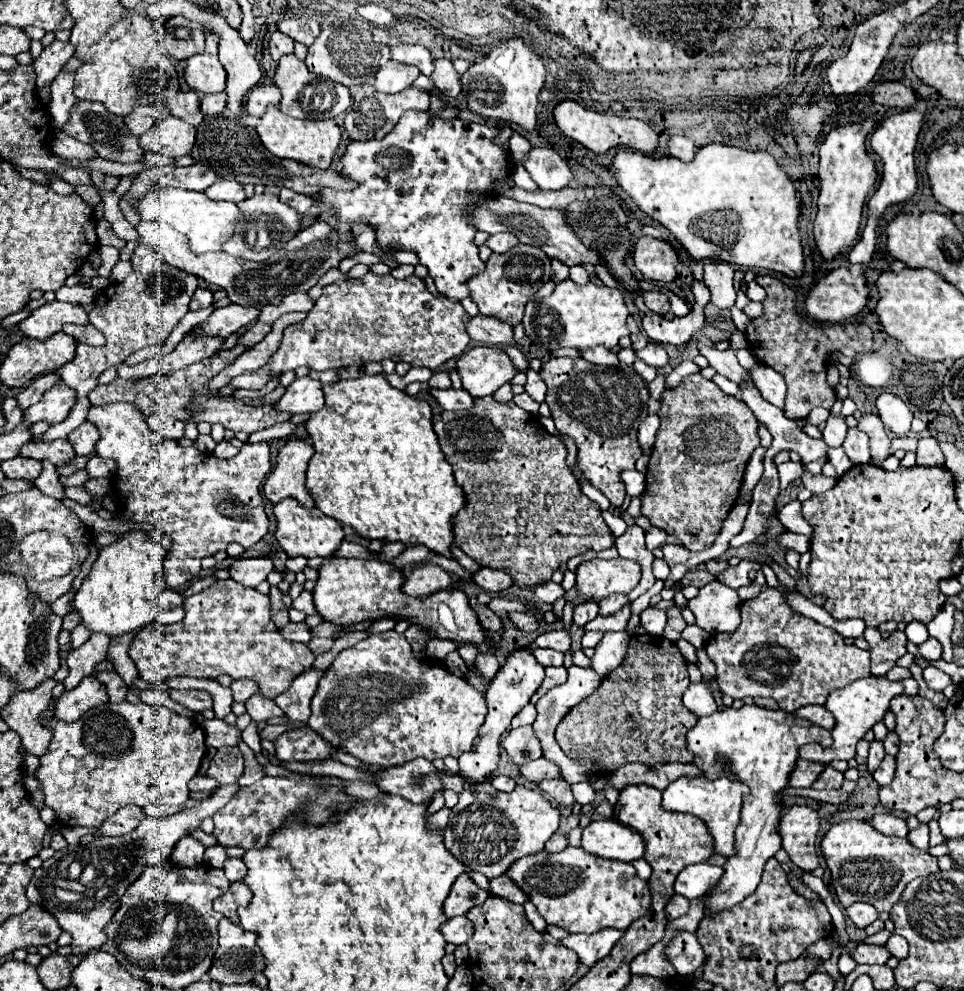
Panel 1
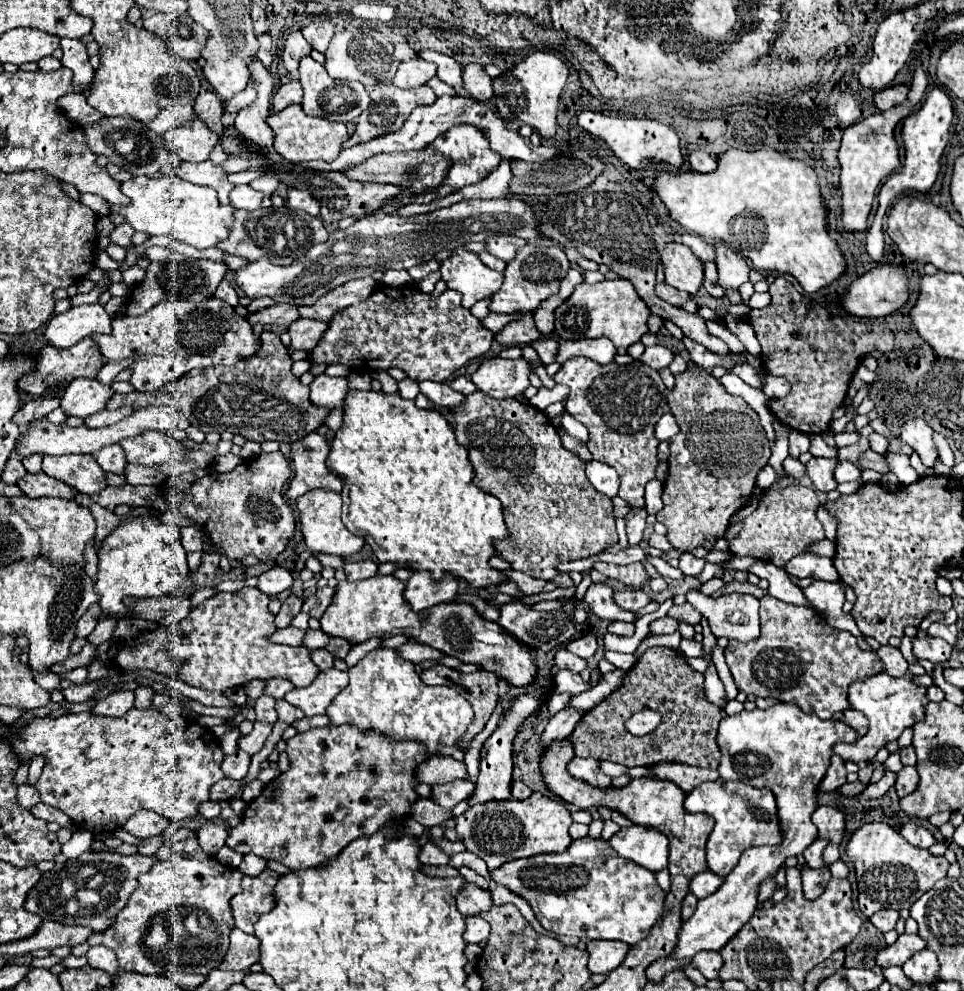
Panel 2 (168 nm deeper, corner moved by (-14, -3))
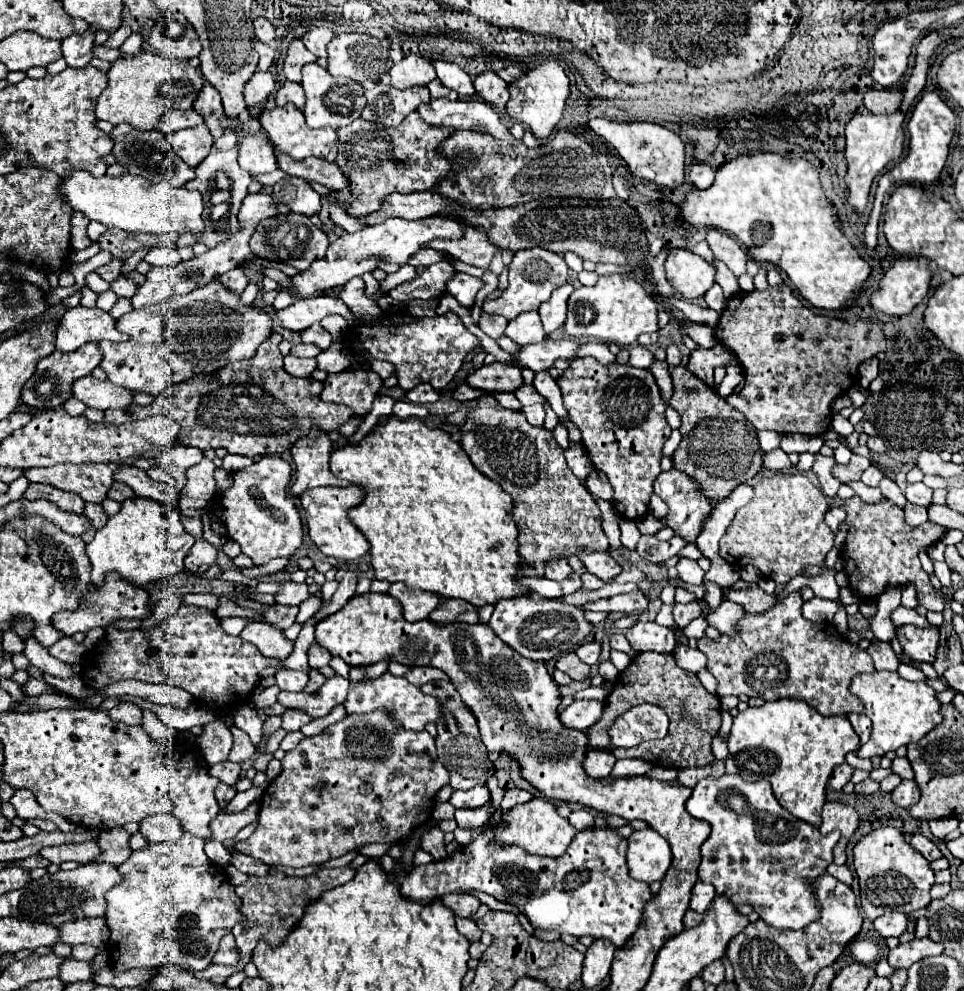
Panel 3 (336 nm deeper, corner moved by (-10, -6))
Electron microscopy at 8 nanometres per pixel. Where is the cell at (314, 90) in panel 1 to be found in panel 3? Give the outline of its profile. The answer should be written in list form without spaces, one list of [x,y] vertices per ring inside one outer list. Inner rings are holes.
[[[310,63],[302,69],[302,87],[306,91],[306,107],[304,107],[304,117],[306,123],[314,129],[318,127],[344,127],[350,125],[354,119],[360,117],[362,109],[366,107],[366,97],[364,89],[360,83],[346,79],[346,77],[334,77],[326,69],[322,69],[316,63]]]

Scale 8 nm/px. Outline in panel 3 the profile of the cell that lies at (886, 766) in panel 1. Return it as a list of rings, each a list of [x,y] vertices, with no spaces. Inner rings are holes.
[[[902,781],[894,791],[892,791],[892,801],[900,807],[912,807],[920,799],[920,789],[914,781]]]

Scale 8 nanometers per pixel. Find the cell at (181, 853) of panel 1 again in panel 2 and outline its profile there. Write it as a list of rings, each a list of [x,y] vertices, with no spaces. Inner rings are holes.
[[[198,816],[198,820],[202,822],[202,828],[198,830],[198,844],[202,846],[202,850],[206,850],[206,854],[214,856],[224,846],[224,842],[228,838],[228,830],[222,826],[208,824],[206,818]]]

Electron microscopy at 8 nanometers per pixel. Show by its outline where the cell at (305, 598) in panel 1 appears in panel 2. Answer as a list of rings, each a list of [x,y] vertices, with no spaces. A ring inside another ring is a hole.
[[[330,586],[318,588],[314,596],[310,596],[310,598],[306,598],[306,600],[304,600],[302,612],[310,614],[312,618],[322,618],[324,610],[326,610],[326,608],[328,608],[328,604],[332,602],[332,596],[334,596],[334,588],[330,588]]]

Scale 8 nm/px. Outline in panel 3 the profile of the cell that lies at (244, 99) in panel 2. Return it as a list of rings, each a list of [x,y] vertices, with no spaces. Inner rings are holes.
[[[258,71],[246,83],[246,87],[244,87],[244,99],[246,99],[248,107],[254,107],[254,105],[260,105],[262,101],[266,101],[268,95],[272,95],[274,89],[276,89],[276,81],[274,81],[272,73],[270,71],[266,71],[266,73]]]

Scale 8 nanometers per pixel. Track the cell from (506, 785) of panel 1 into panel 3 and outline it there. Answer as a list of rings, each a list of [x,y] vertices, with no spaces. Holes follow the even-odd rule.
[[[508,789],[504,793],[504,799],[502,799],[502,811],[510,811],[514,805],[522,805],[522,803],[528,803],[532,799],[532,793],[524,791],[524,789]]]

